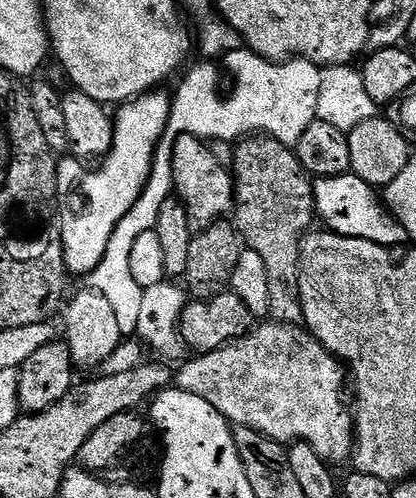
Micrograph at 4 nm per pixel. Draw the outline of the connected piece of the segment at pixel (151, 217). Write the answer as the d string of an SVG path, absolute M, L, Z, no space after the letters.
M238 49L224 56L225 71L229 74L229 88L221 88L221 71L216 67L216 62L205 61L202 67L193 67L189 72L184 72L185 80L177 87L177 92L172 92L173 107L169 111L169 123L165 126L165 135L157 144L157 155L153 158L153 176L145 186L145 191L139 201L123 217L123 221L111 233L111 241L107 241L107 253L103 253L103 261L99 261L97 268L91 272L92 290L98 291L115 309L115 318L119 320L119 329L122 336L129 337L136 332L138 316L142 306L143 288L137 284L135 277L131 277L131 249L135 241L143 233L154 230L159 217L159 209L163 209L163 201L167 201L175 191L173 185L173 142L180 135L194 135L196 139L212 141L234 142L246 137L256 137L260 134L278 139L284 147L296 148L299 137L307 133L307 125L311 125L317 118L319 105L319 85L322 68L316 63L306 59L291 58L284 61L265 59L248 49Z

